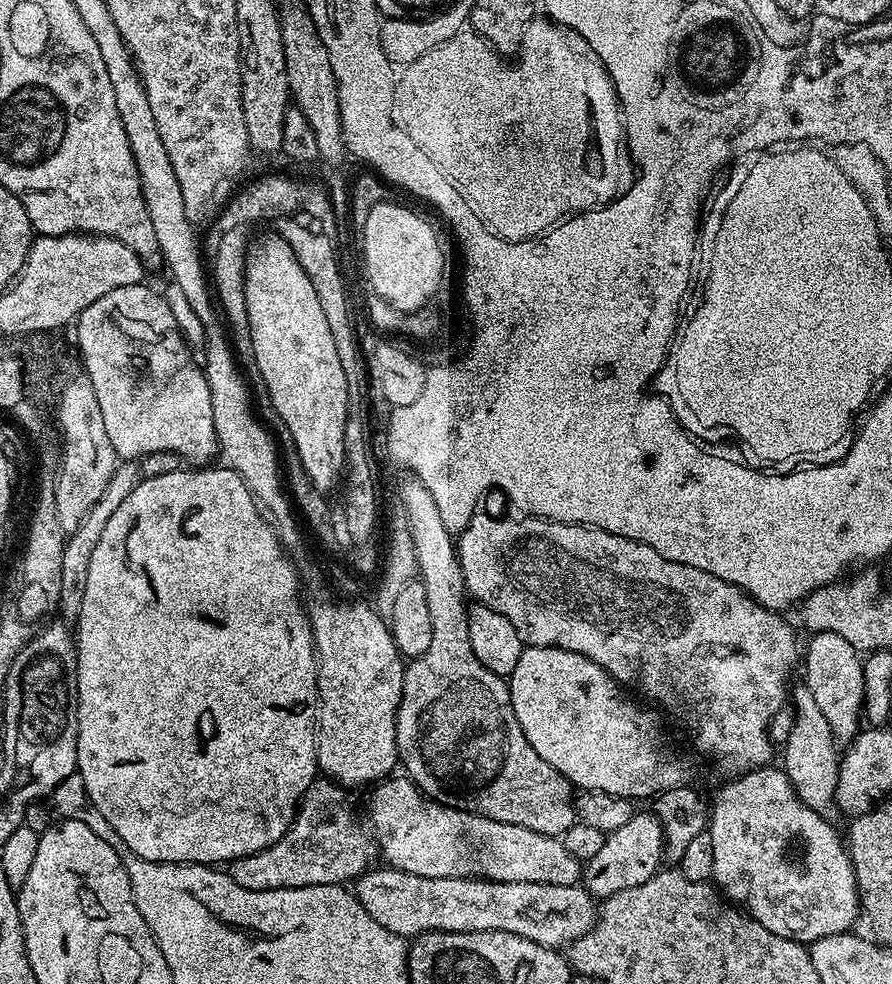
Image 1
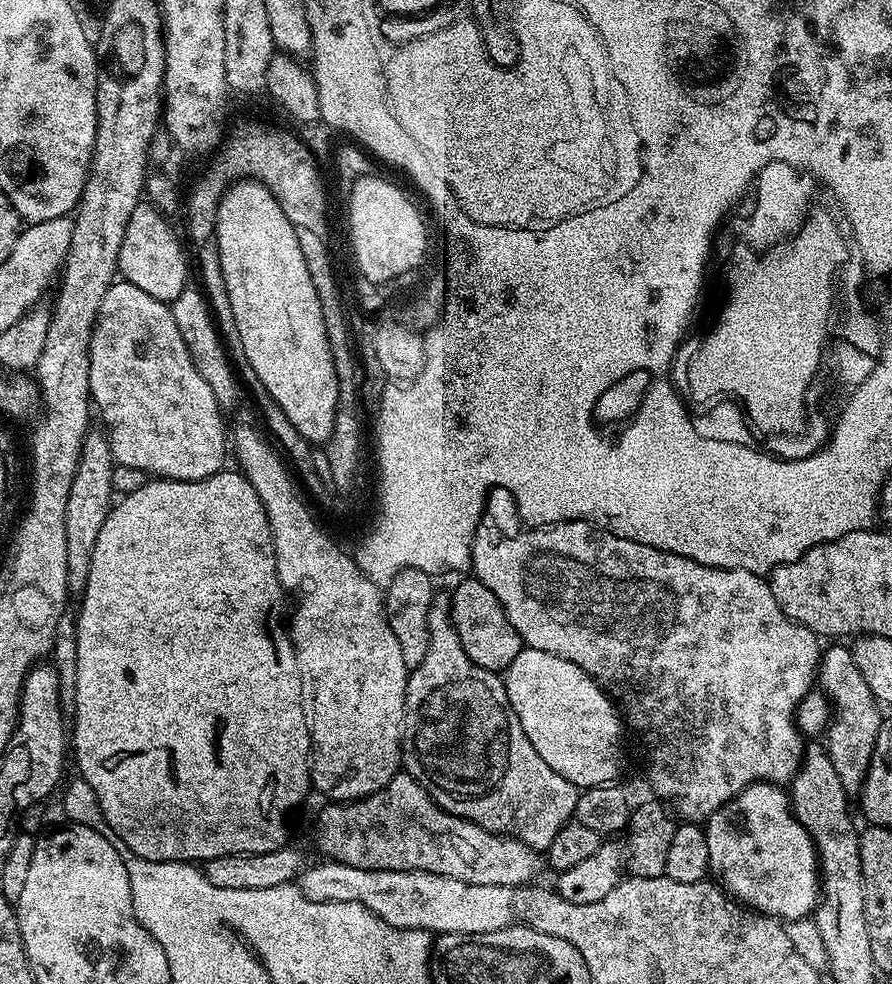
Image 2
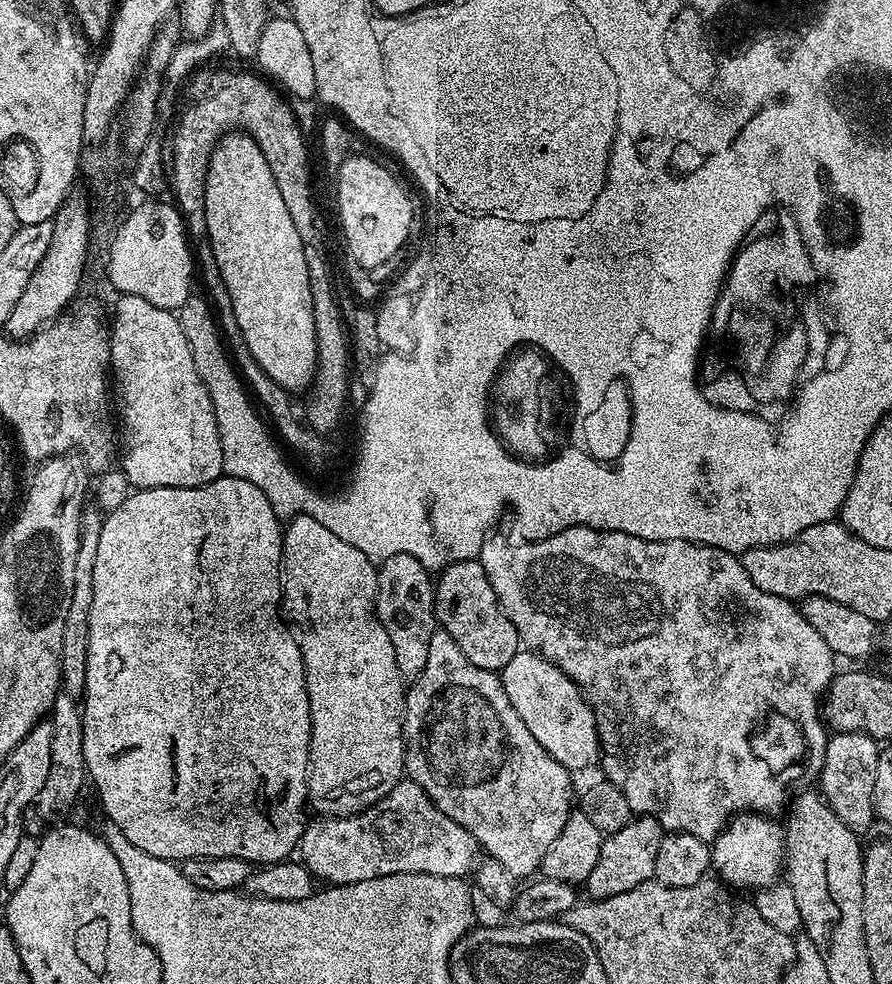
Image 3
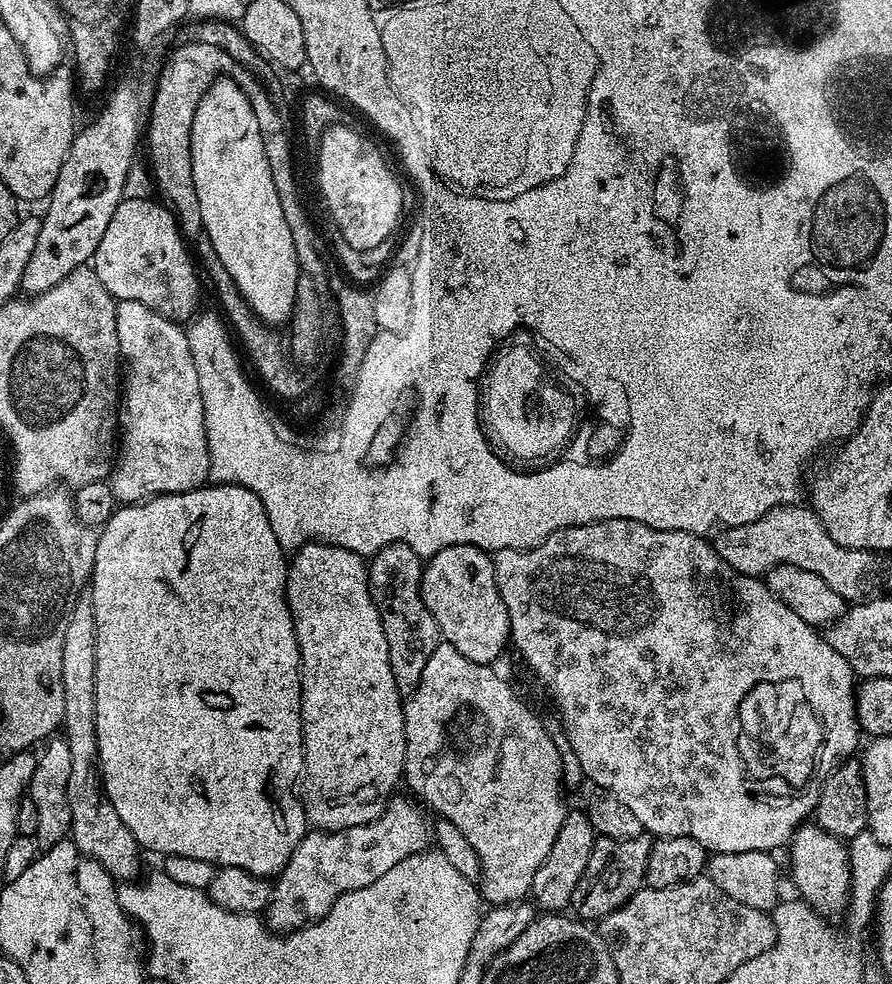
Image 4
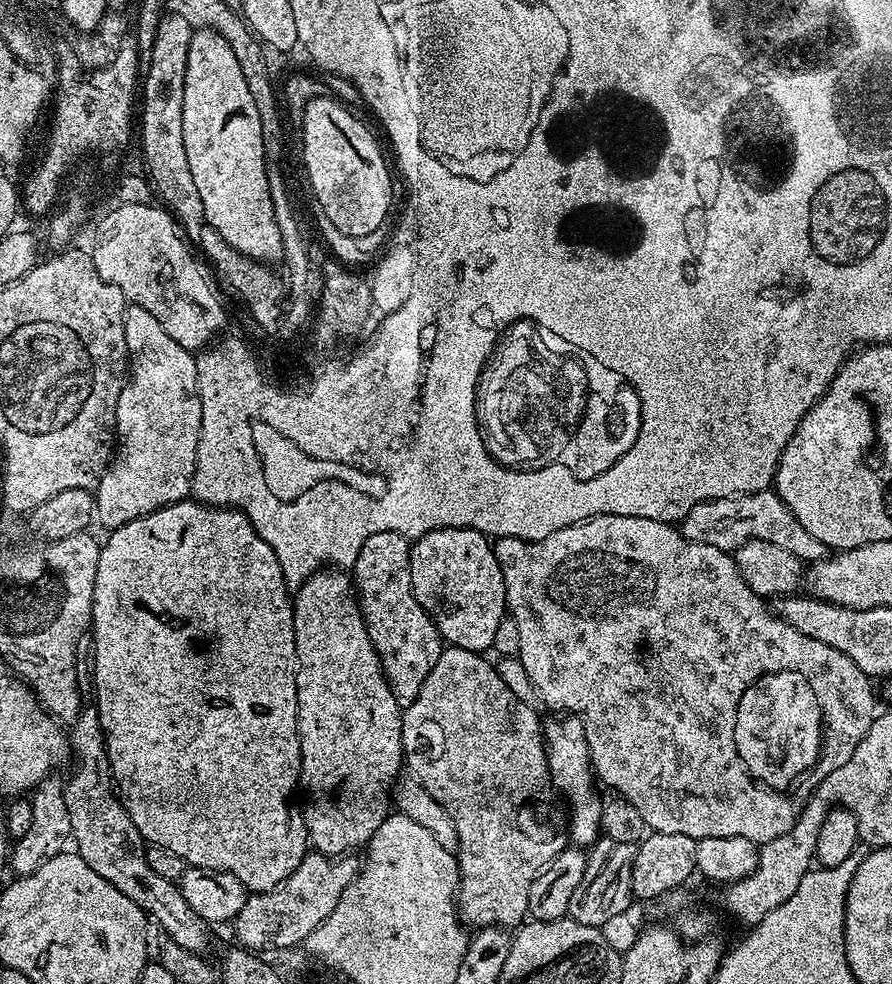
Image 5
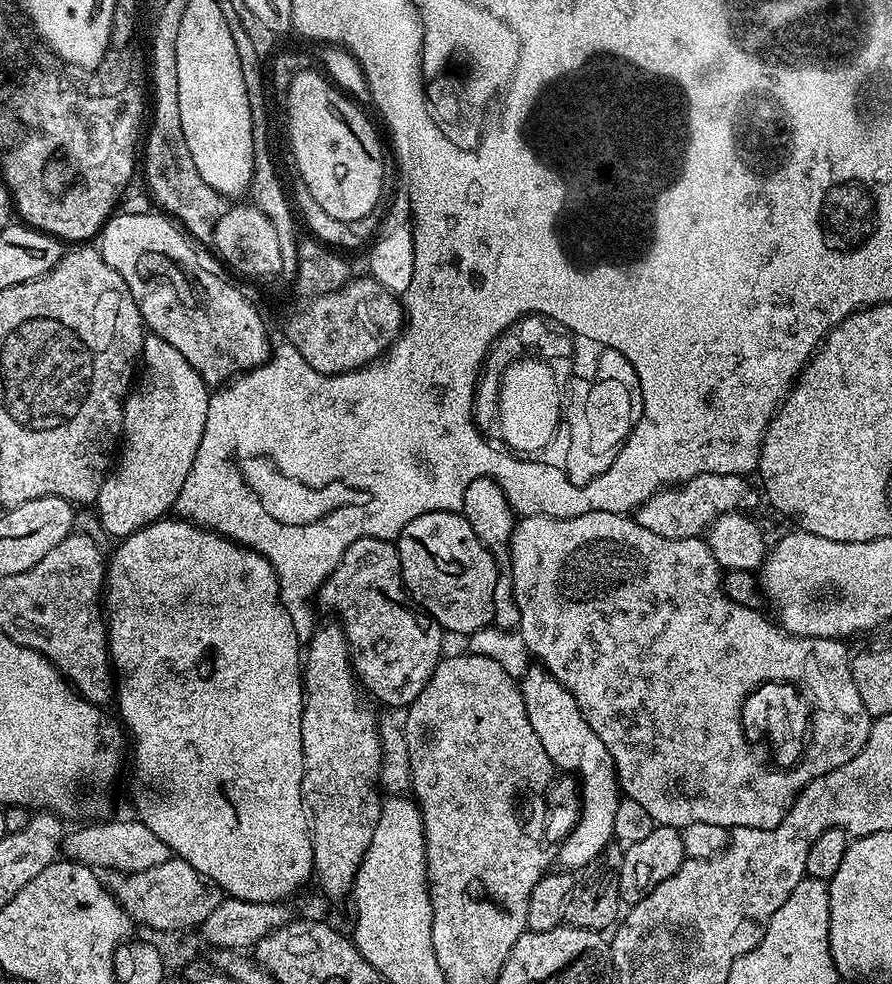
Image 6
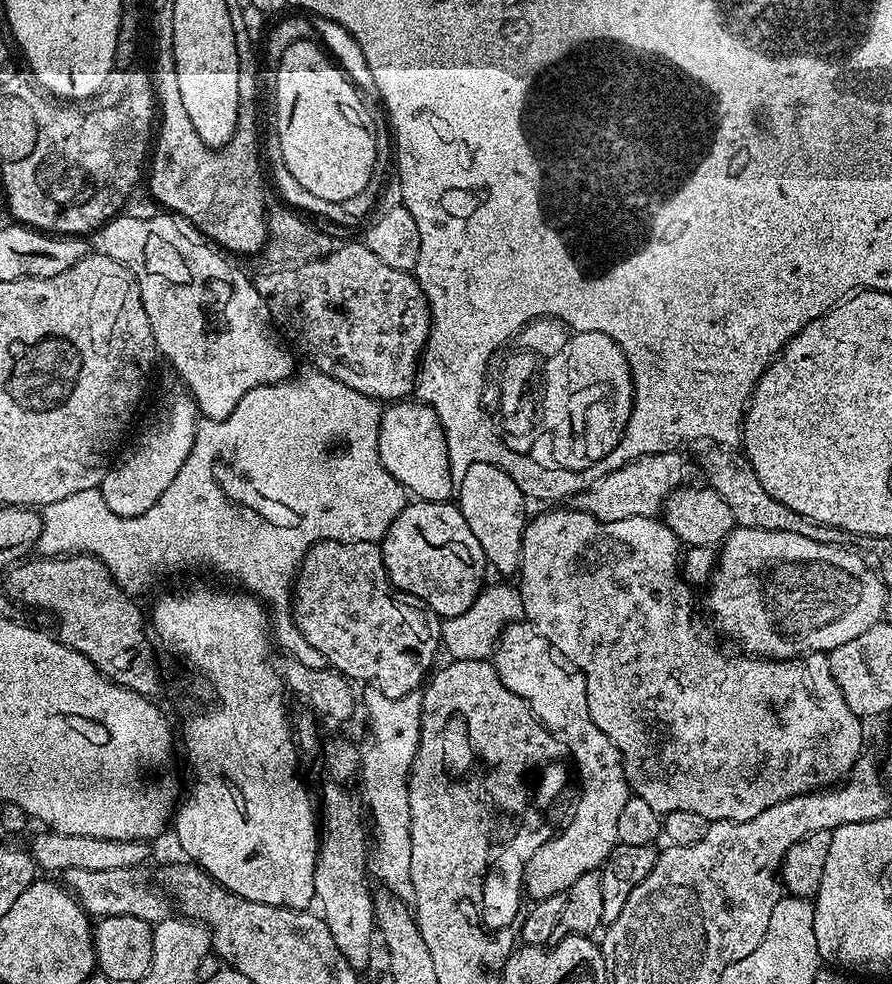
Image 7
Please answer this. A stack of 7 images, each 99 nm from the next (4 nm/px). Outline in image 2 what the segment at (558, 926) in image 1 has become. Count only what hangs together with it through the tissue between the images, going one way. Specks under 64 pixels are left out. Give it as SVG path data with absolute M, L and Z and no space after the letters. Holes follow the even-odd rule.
M328 858L301 868L294 883L310 902L358 902L395 928L424 928L433 934L486 934L509 927L514 920L513 889L478 886L442 874L414 870L358 870Z

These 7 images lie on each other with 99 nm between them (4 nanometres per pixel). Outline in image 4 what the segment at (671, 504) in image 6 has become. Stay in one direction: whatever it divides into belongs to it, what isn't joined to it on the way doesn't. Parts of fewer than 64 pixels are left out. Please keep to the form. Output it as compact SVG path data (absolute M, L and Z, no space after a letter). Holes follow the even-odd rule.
M799 503L784 504L781 508L770 510L762 518L758 518L746 526L723 529L717 535L720 537L714 540L716 553L742 575L757 578L763 577L775 564L793 564L802 570L810 570L810 574L818 574L818 578L822 578L822 582L826 582L826 586L830 586L830 590L834 590L838 595L844 597L845 601L859 601L864 596L863 592L868 588L868 575L872 572L872 560L874 560L873 553L838 546L838 542L834 542L834 538L830 538L830 534L826 534L822 522L811 507L800 507Z

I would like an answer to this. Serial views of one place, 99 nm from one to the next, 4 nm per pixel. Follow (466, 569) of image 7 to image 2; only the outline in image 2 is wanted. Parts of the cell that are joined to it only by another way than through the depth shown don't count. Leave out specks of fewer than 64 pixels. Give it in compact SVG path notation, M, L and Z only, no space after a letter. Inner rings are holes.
M469 578L450 592L450 603L454 630L458 630L462 650L466 650L473 662L486 670L497 674L507 670L510 662L518 658L522 645L518 630L510 626L510 618L506 618L498 598L480 580Z

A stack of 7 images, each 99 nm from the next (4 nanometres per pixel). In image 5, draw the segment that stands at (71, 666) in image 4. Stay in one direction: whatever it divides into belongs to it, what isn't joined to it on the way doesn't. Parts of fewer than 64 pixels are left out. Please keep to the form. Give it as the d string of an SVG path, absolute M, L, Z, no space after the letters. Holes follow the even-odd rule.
M81 707L79 719L70 724L70 752L76 756L76 765L72 768L72 777L67 777L64 785L66 811L70 813L70 837L74 851L114 890L126 894L130 902L137 904L168 935L171 943L182 946L182 950L193 956L207 957L208 947L212 944L210 927L200 915L192 909L190 902L182 898L179 887L173 881L154 874L148 865L146 841L138 834L130 814L122 806L120 797L112 782L112 764L108 761L108 751L104 745L104 727L100 725L100 715L95 707Z

